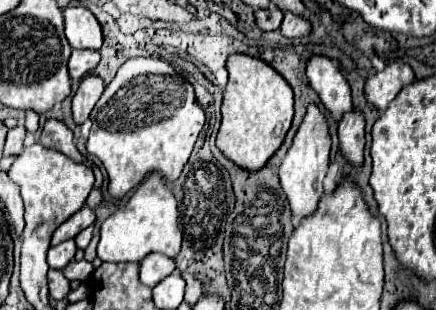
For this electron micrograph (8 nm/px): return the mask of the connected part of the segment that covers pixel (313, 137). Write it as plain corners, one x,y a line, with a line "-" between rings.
309,105
307,115
293,139
293,145
287,151
287,155
279,167
281,187
287,195
291,215
295,221
311,217
317,211
317,205
323,197
323,179
329,169
329,147
331,147
331,139
329,139
329,131
327,131
327,121
315,105

